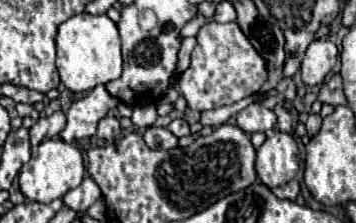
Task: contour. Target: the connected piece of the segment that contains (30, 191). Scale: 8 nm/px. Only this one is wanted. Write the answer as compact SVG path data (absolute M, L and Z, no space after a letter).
M56 137L32 149L32 159L26 165L22 165L18 181L20 181L20 191L26 199L38 201L38 203L52 203L54 199L64 197L70 189L78 187L84 175L86 175L86 169L84 169L84 159L80 151L74 145L64 143L62 139Z

